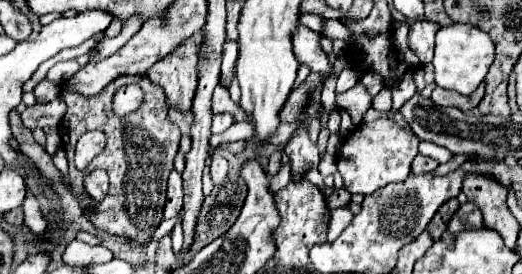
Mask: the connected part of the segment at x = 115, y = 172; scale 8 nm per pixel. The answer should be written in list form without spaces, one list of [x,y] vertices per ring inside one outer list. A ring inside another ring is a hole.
[[[146,75],[138,77],[118,77],[114,83],[106,85],[102,93],[94,97],[78,97],[78,93],[64,93],[64,101],[68,105],[68,111],[60,123],[60,137],[66,149],[68,157],[68,181],[72,187],[72,193],[78,201],[92,199],[86,193],[84,179],[94,171],[102,169],[110,177],[110,189],[102,201],[96,201],[96,205],[84,207],[84,217],[100,231],[112,233],[112,235],[124,235],[128,239],[138,239],[140,243],[146,243],[158,223],[162,221],[162,205],[166,201],[166,181],[170,171],[174,169],[174,157],[180,149],[180,129],[178,125],[170,123],[166,119],[168,109],[164,103],[164,93],[158,85],[154,85]],[[138,83],[144,91],[144,103],[142,107],[128,115],[128,117],[114,117],[112,115],[112,95],[122,87]],[[100,129],[108,137],[108,147],[102,155],[98,155],[84,171],[78,171],[72,163],[74,159],[74,145],[78,137],[84,131]]]

